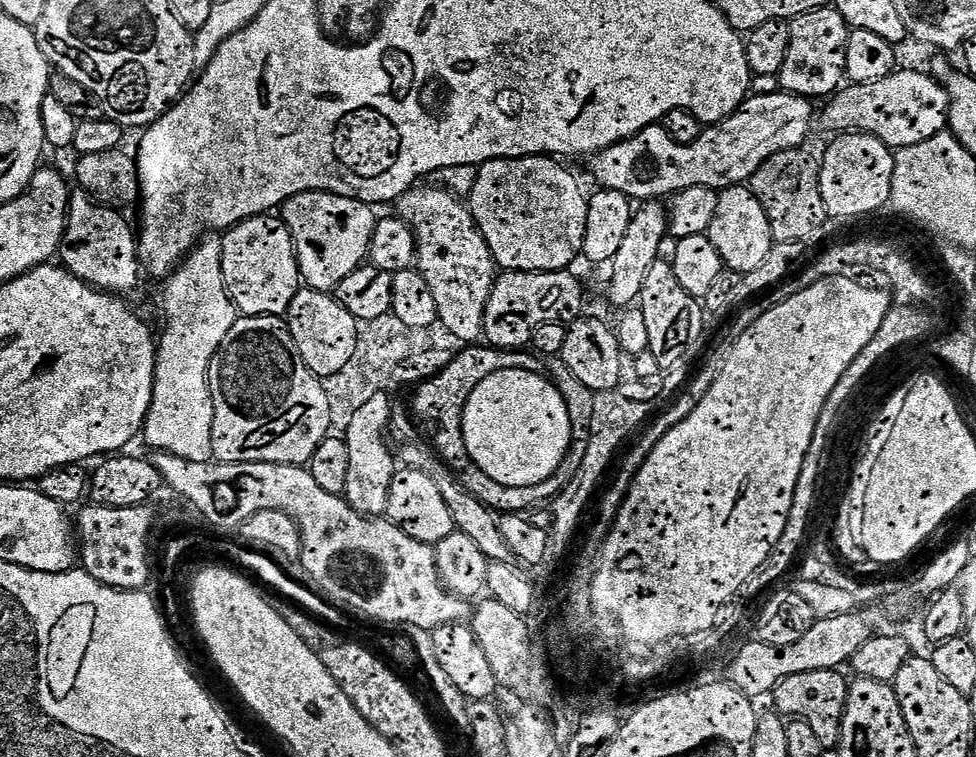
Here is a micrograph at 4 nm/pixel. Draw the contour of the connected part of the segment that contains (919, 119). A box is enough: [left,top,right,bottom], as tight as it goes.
[818,68,948,150]

